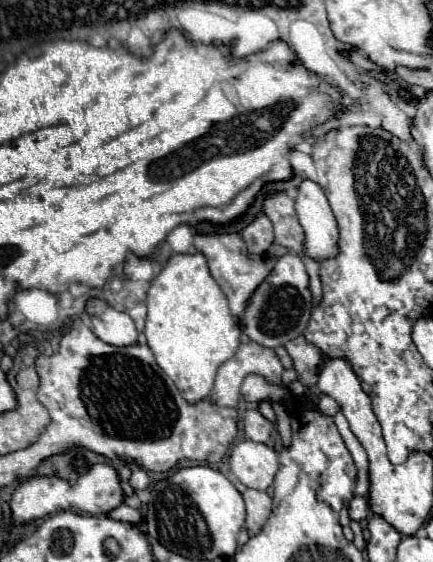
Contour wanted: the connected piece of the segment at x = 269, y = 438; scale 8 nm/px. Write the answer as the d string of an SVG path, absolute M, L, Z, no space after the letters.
M249 407L245 411L243 417L243 425L245 425L245 435L251 441L259 441L265 445L275 445L277 443L277 429L271 421L267 421L257 409Z

